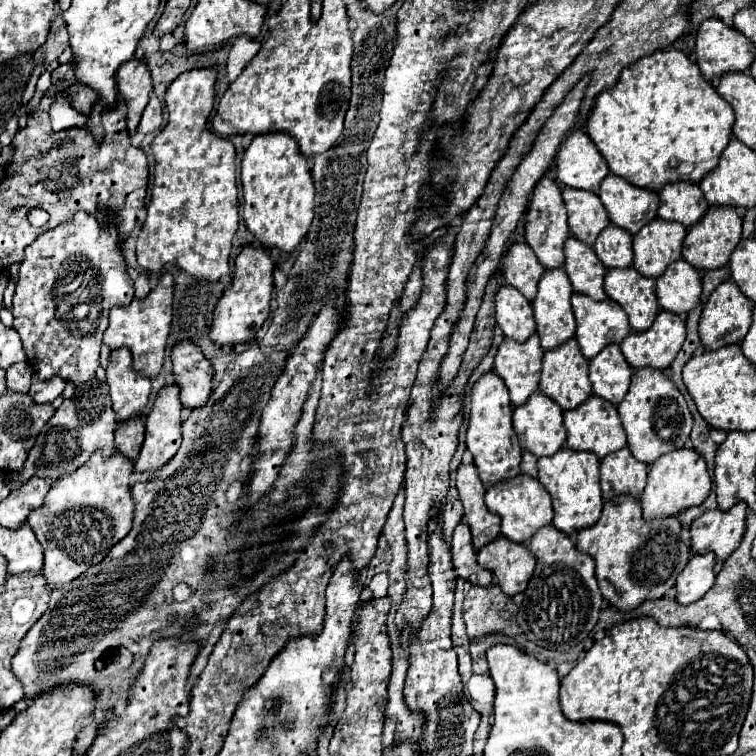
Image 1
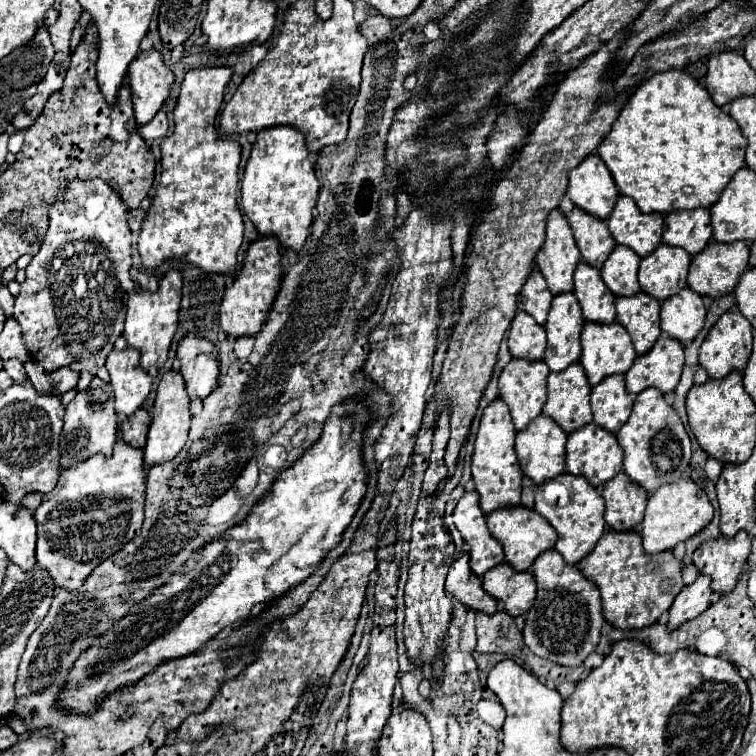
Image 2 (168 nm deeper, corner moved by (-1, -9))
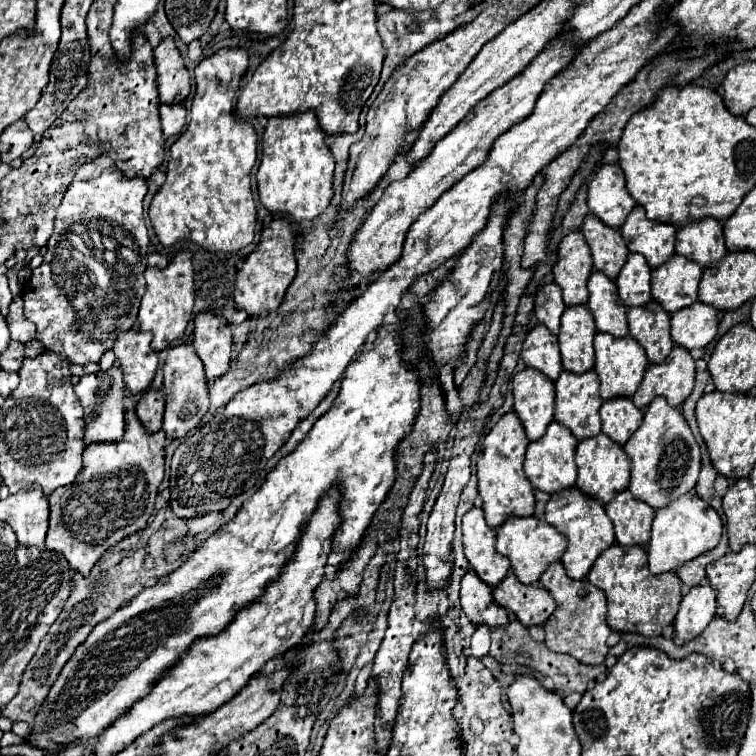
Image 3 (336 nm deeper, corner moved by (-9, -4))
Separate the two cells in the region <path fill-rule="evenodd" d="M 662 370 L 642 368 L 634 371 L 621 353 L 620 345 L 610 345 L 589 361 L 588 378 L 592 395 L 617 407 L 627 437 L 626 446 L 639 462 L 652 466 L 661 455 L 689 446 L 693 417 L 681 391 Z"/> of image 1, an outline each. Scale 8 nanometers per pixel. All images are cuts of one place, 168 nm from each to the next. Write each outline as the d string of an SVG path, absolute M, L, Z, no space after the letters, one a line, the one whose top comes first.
M610 345L589 361L588 378L592 395L607 400L617 407L630 388L634 369L626 362L620 345Z
M642 368L634 371L630 388L617 406L627 437L626 446L639 462L652 466L661 455L689 446L693 417L681 391L662 370Z

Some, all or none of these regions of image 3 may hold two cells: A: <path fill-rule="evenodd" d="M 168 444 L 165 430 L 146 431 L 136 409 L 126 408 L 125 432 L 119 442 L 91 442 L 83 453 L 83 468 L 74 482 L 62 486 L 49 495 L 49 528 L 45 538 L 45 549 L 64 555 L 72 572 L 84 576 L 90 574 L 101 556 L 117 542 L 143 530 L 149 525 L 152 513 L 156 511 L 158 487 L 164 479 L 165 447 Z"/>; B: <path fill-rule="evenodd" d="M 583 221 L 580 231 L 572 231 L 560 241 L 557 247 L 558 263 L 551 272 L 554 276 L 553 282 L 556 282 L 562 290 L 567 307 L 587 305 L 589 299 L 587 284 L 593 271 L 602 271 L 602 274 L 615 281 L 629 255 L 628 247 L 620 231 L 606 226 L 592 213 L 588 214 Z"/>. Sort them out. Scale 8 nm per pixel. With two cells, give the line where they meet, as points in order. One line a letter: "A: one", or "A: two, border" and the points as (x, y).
A: one
B: two, border (581, 230), (581, 234), (590, 250), (593, 270)

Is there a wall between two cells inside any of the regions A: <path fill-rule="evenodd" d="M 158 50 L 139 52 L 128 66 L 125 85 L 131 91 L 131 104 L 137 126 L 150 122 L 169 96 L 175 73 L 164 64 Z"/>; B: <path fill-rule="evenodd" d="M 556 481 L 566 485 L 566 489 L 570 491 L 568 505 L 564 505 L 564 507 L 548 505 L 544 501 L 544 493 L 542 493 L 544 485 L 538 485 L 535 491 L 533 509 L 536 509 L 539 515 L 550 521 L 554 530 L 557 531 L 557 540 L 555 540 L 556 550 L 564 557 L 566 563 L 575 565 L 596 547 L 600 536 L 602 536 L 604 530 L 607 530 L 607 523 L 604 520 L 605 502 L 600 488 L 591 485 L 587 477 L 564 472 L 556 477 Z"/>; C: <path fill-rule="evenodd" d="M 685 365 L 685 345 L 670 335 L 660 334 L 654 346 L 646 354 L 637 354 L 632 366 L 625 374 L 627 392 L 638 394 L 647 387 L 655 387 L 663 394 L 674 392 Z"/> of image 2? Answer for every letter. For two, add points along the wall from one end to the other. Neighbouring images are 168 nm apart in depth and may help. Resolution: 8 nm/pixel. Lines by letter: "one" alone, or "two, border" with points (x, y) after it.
A: one
B: one
C: one

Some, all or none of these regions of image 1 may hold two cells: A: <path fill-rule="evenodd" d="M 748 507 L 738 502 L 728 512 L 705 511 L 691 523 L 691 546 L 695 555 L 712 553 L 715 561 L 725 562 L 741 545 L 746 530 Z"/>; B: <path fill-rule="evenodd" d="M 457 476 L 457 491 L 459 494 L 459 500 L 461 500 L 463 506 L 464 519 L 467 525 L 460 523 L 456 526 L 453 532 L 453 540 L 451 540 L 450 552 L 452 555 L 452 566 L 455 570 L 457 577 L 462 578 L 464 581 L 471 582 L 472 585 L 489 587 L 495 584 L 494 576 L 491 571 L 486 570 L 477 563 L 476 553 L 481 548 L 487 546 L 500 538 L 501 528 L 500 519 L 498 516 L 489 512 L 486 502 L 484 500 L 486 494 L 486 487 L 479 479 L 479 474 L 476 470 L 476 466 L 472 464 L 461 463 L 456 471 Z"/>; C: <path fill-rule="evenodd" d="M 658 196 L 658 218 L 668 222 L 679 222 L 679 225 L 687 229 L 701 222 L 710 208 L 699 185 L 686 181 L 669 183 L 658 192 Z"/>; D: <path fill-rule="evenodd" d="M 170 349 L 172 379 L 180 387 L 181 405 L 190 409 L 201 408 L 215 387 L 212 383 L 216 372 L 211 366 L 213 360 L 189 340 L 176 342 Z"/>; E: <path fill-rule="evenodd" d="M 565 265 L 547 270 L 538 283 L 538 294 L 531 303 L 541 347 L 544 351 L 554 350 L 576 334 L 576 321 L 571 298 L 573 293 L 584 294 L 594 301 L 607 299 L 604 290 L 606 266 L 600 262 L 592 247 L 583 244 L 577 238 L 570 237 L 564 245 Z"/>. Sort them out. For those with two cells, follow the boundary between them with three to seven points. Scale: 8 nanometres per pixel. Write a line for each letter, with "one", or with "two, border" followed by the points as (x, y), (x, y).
A: one
B: two, border (466, 525), (471, 534), (471, 543), (476, 552)
C: one
D: one
E: two, border (564, 267), (563, 269), (568, 275), (569, 284), (574, 292)

